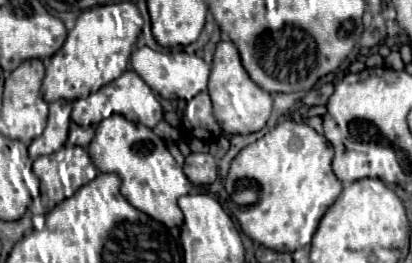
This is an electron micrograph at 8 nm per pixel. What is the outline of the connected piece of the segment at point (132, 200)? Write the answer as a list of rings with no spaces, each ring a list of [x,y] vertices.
[[[112,115],[98,125],[96,135],[88,145],[88,153],[98,171],[116,173],[122,179],[120,191],[130,205],[152,219],[158,219],[166,227],[182,225],[184,217],[176,201],[190,191],[192,183],[184,175],[182,167],[174,161],[164,141],[150,127],[140,123],[136,125],[122,115]]]

